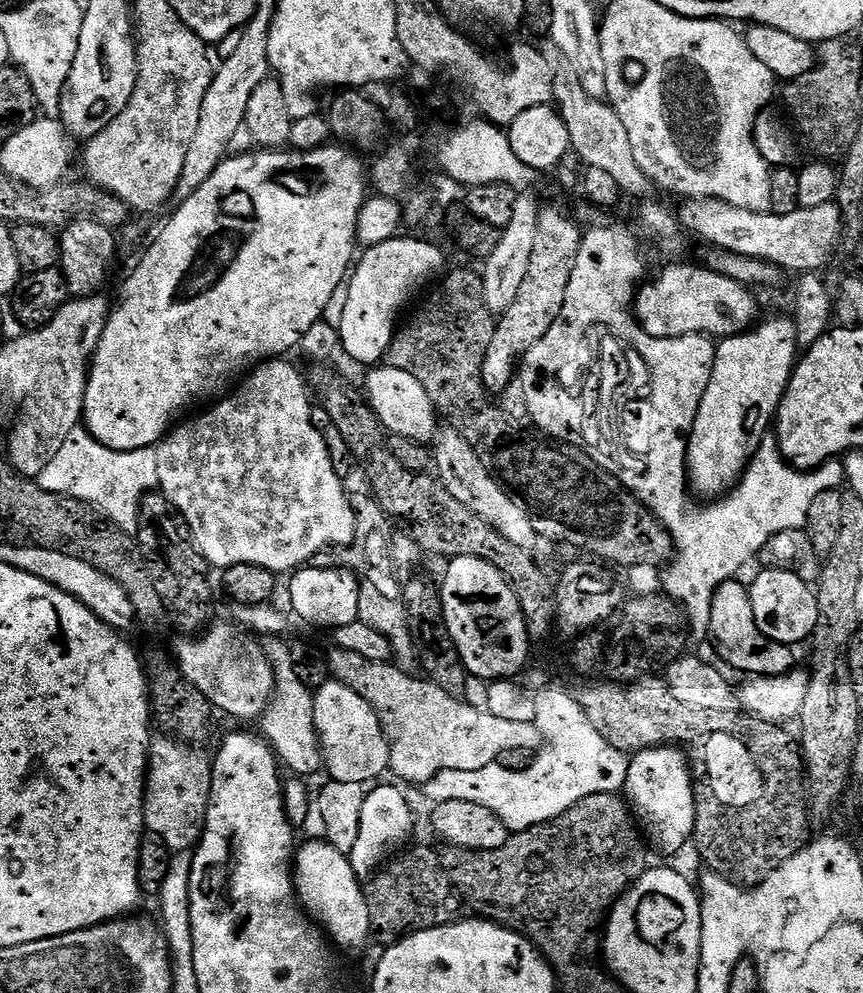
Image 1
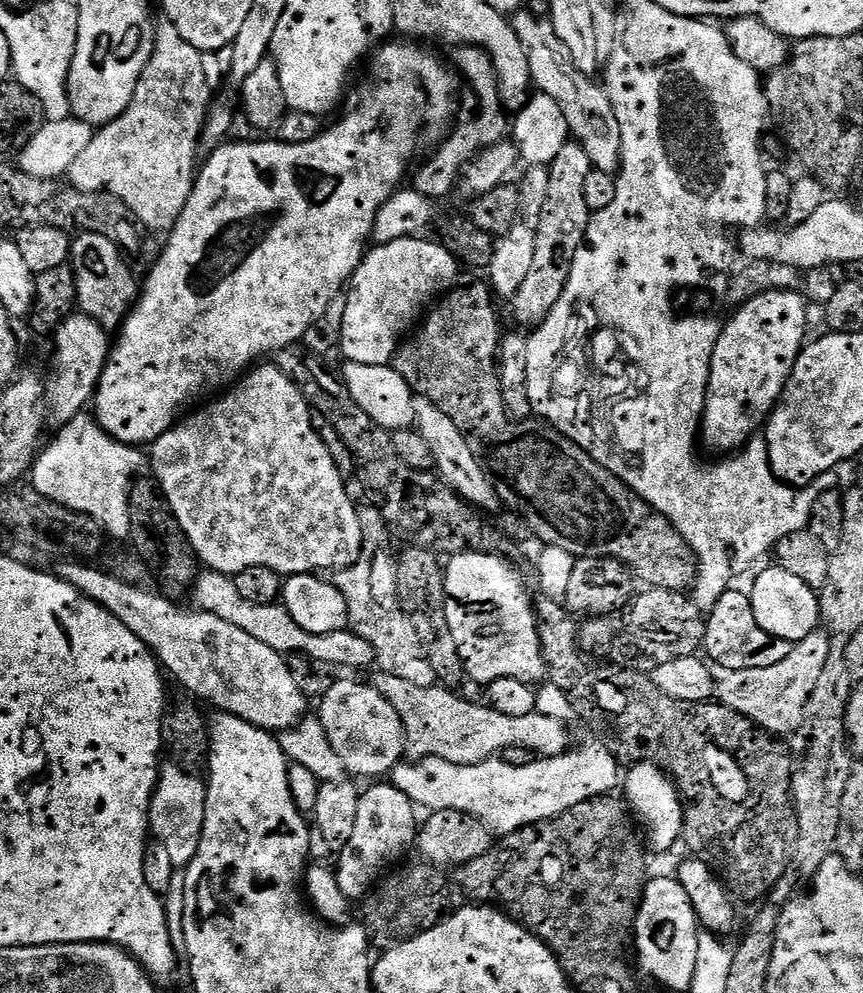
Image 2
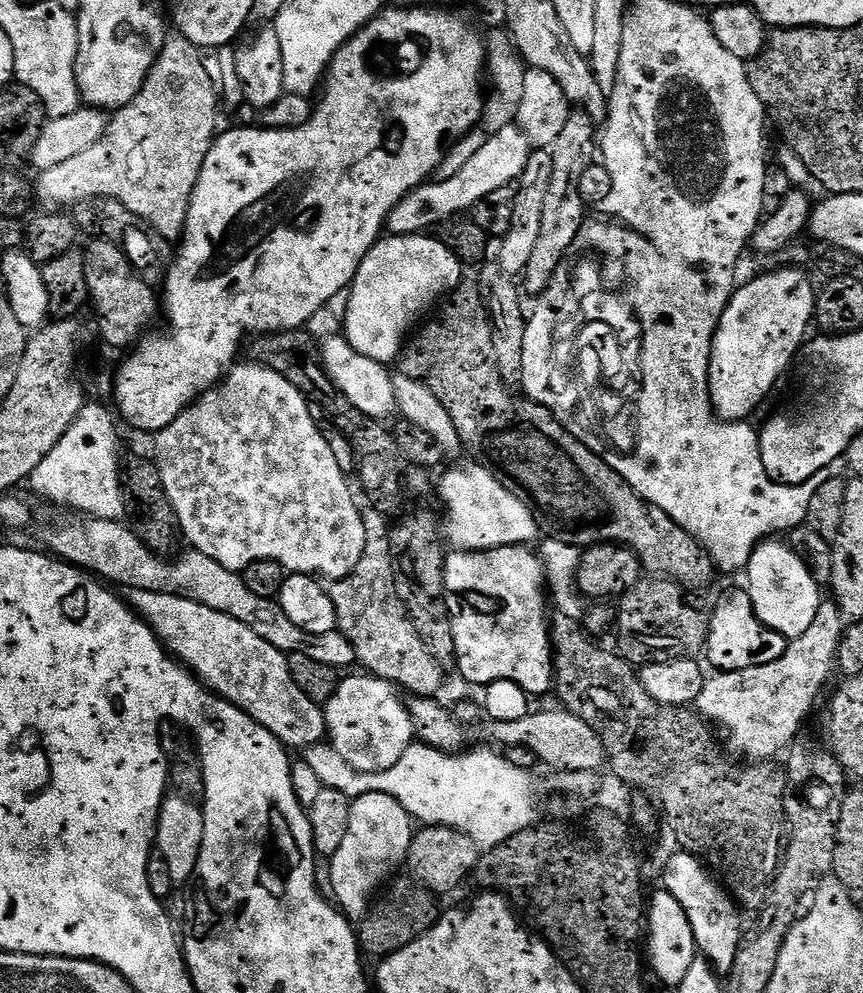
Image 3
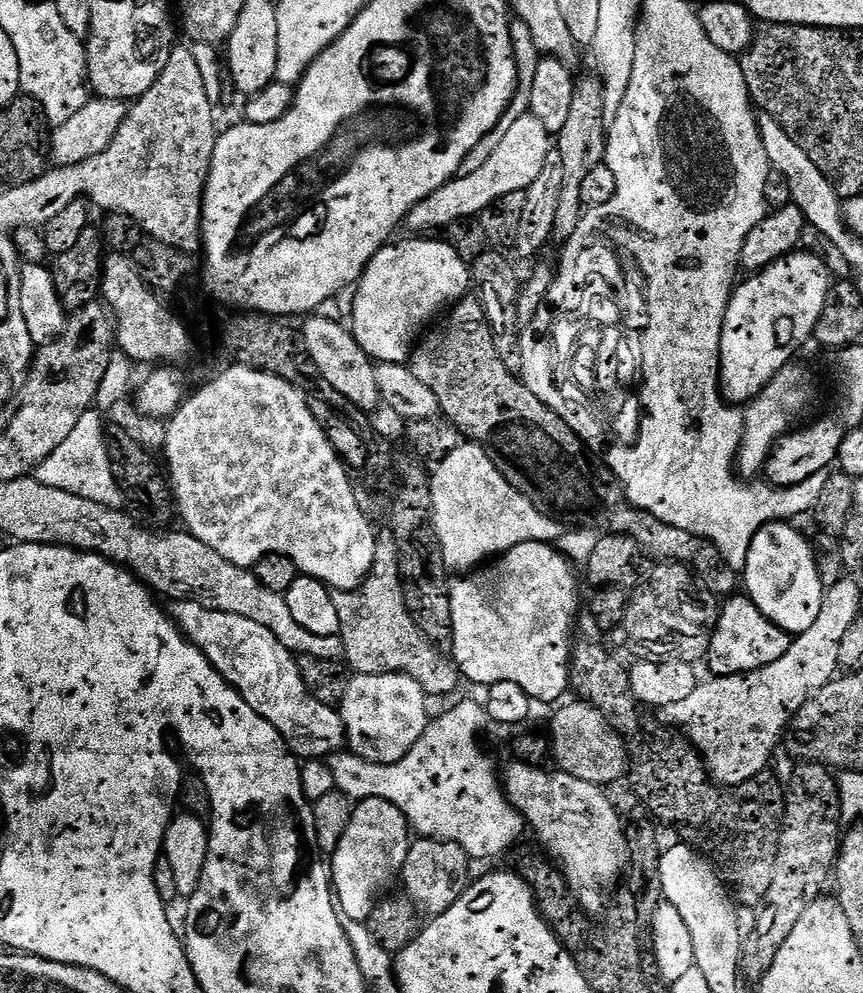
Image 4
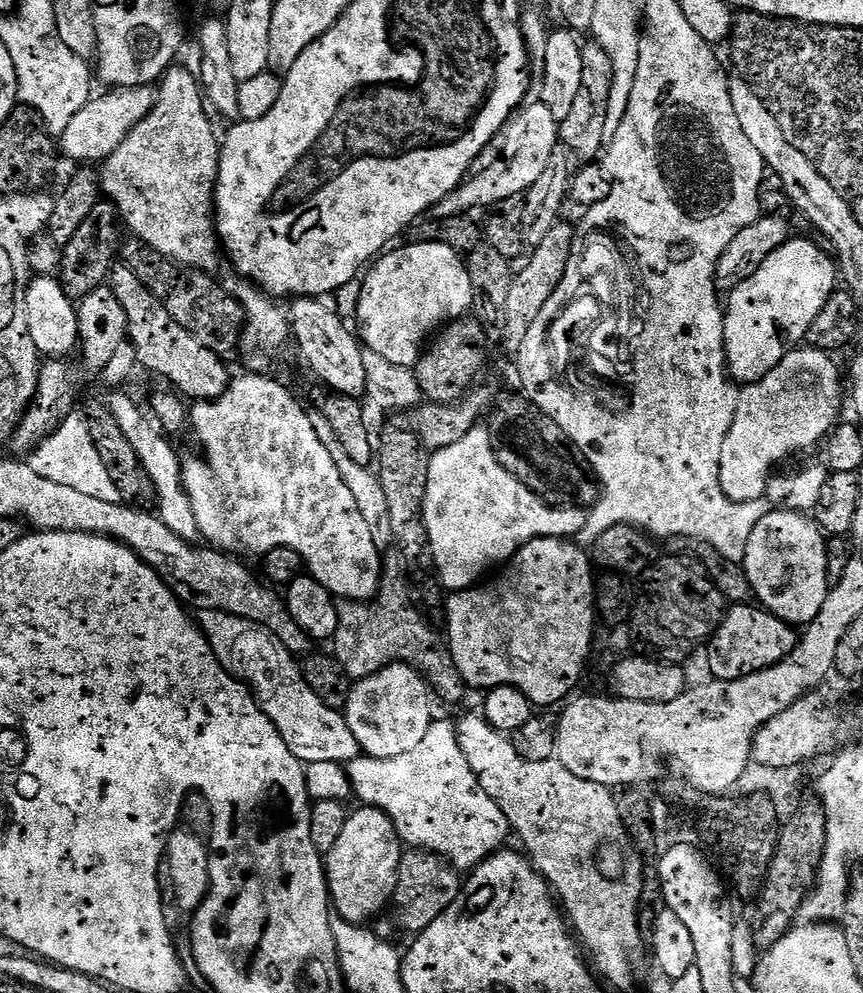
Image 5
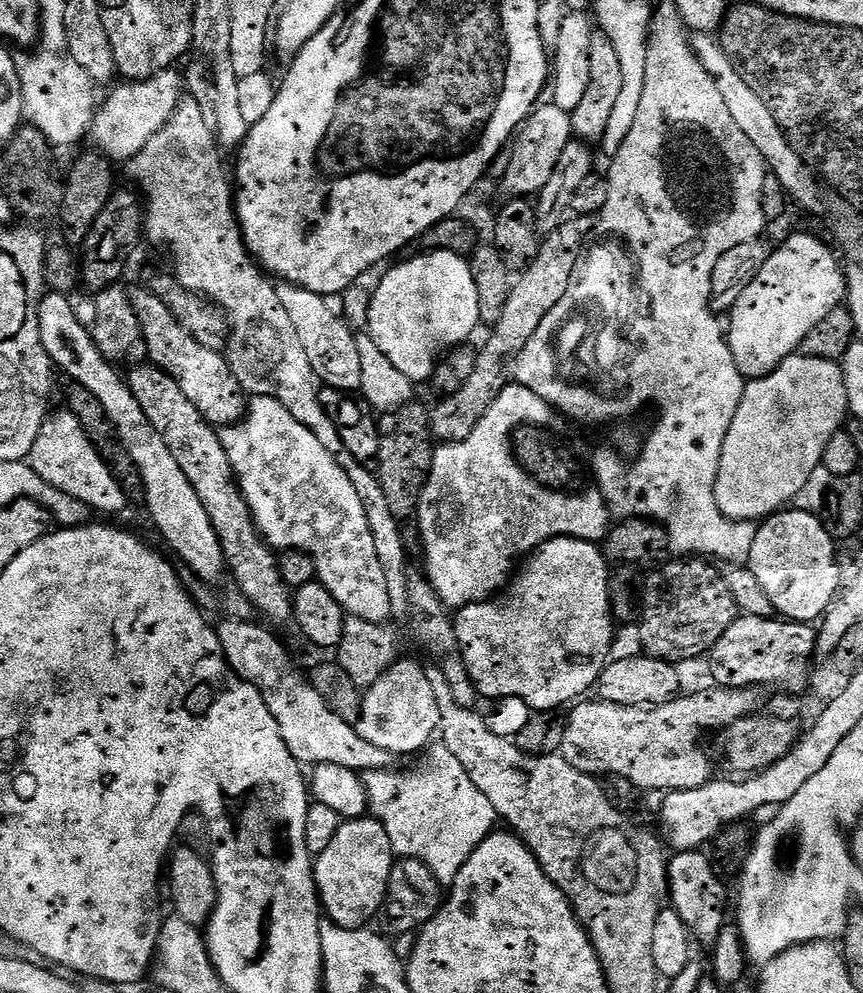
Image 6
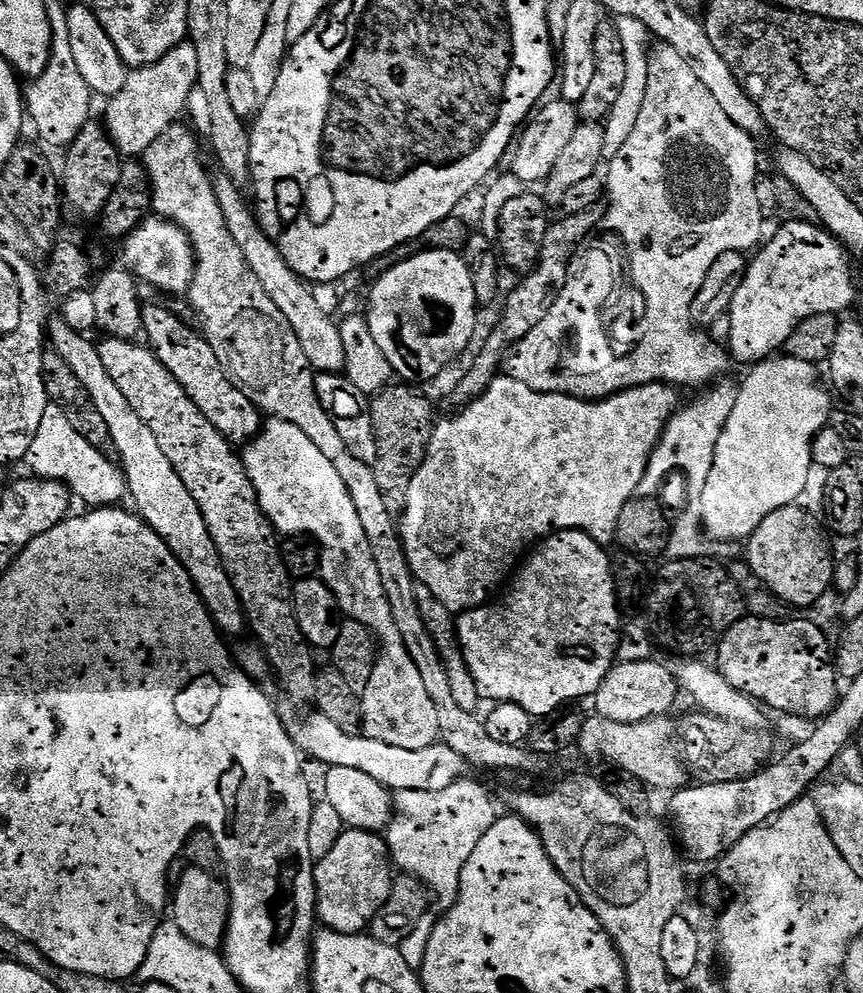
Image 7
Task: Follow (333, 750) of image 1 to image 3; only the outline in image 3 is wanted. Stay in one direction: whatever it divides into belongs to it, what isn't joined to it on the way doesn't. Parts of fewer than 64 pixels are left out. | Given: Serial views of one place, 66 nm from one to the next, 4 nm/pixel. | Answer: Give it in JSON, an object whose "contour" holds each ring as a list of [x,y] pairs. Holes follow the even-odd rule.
{"contour":[[[359,674],[341,679],[338,690],[328,699],[328,703],[323,705],[324,721],[328,724],[327,737],[330,739],[332,747],[354,766],[354,770],[359,772],[381,772],[390,770],[406,754],[406,750],[414,742],[414,729],[412,726],[412,713],[409,705],[404,704],[405,697],[401,689],[390,683],[389,680],[378,680],[371,674]]]}

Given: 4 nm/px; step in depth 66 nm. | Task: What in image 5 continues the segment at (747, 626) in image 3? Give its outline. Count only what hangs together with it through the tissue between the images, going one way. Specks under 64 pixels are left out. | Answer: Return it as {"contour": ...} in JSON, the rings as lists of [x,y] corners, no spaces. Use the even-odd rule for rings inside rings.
{"contour":[[[751,603],[729,607],[724,613],[724,621],[720,623],[715,634],[707,641],[708,668],[712,671],[711,675],[717,680],[737,680],[743,676],[760,672],[764,668],[780,664],[796,649],[798,636],[797,633],[792,633],[795,632],[793,625],[786,623],[784,620],[779,620],[777,616],[773,616],[763,607],[752,607]]]}

